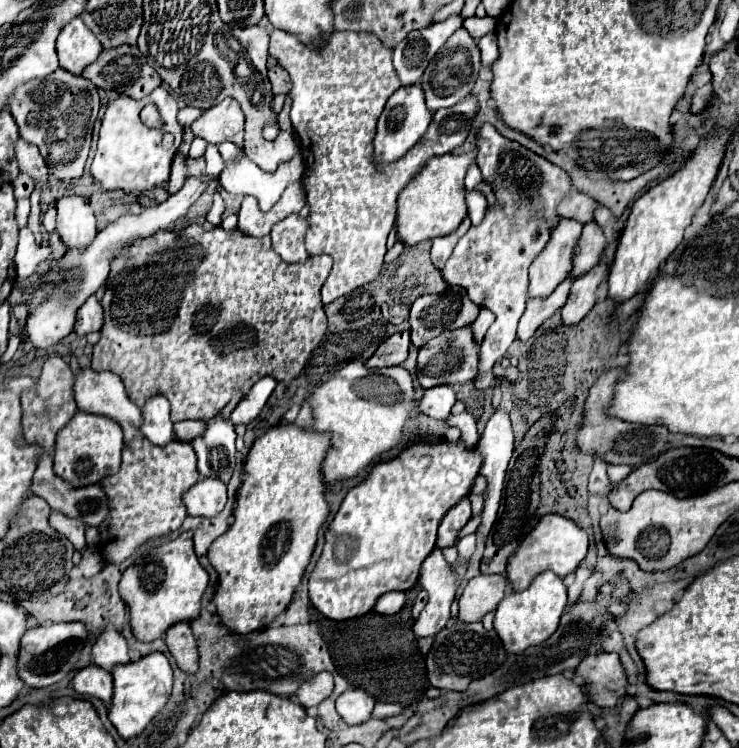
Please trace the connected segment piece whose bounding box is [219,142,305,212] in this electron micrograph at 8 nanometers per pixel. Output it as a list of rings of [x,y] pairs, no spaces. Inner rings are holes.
[[[231,142],[219,144],[219,152],[221,152],[223,160],[225,160],[225,168],[223,168],[221,176],[219,176],[219,182],[223,184],[223,188],[227,192],[231,192],[231,194],[241,194],[241,196],[251,194],[251,196],[256,197],[263,212],[269,211],[280,199],[285,188],[290,183],[300,181],[305,172],[305,161],[302,159],[301,153],[297,153],[289,162],[280,164],[276,172],[270,174],[255,166],[255,162],[251,162],[241,152],[241,148],[237,148]]]

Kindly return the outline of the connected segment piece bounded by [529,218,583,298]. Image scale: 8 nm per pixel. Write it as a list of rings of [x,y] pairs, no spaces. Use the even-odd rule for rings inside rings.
[[[563,218],[551,232],[549,244],[529,268],[529,298],[547,298],[571,274],[573,252],[581,230],[581,222]]]

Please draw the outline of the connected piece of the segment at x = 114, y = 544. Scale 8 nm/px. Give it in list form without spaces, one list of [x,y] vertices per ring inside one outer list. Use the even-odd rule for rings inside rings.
[[[137,436],[131,446],[123,448],[123,464],[117,474],[101,480],[109,496],[109,518],[99,526],[99,552],[103,560],[113,560],[121,552],[121,562],[151,538],[169,536],[181,528],[187,516],[183,494],[199,480],[197,456],[189,442],[171,442],[165,448],[153,446],[145,436]]]

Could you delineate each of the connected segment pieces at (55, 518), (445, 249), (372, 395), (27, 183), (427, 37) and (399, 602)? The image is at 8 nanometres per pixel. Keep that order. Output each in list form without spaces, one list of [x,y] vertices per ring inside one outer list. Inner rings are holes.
[[[51,512],[49,522],[57,532],[61,532],[65,538],[69,538],[69,542],[75,546],[75,550],[83,550],[87,546],[85,544],[85,524],[81,520],[73,520],[59,512]]]
[[[465,218],[465,220],[461,222],[461,226],[459,226],[453,234],[431,240],[431,244],[433,244],[433,246],[431,246],[431,260],[433,260],[433,264],[435,264],[437,270],[443,270],[443,266],[445,266],[445,262],[449,260],[455,244],[459,242],[461,236],[465,236],[465,232],[467,232],[469,228],[471,228],[471,220]]]
[[[349,362],[331,380],[323,382],[309,396],[315,422],[313,428],[331,432],[331,448],[323,462],[323,476],[329,484],[355,478],[367,466],[377,464],[405,438],[405,426],[415,410],[411,372],[403,366],[369,370],[361,362]],[[399,376],[407,376],[407,390],[399,386]]]
[[[19,174],[11,184],[13,184],[13,192],[15,192],[17,200],[29,198],[34,190],[34,182],[31,182],[29,176],[23,176],[23,174]]]
[[[459,14],[449,16],[423,30],[413,30],[401,44],[393,48],[393,68],[401,80],[401,86],[413,86],[419,82],[425,66],[447,42],[447,38],[461,28],[463,18]]]
[[[387,592],[377,600],[375,610],[381,614],[395,614],[403,608],[403,604],[405,604],[405,592]]]

